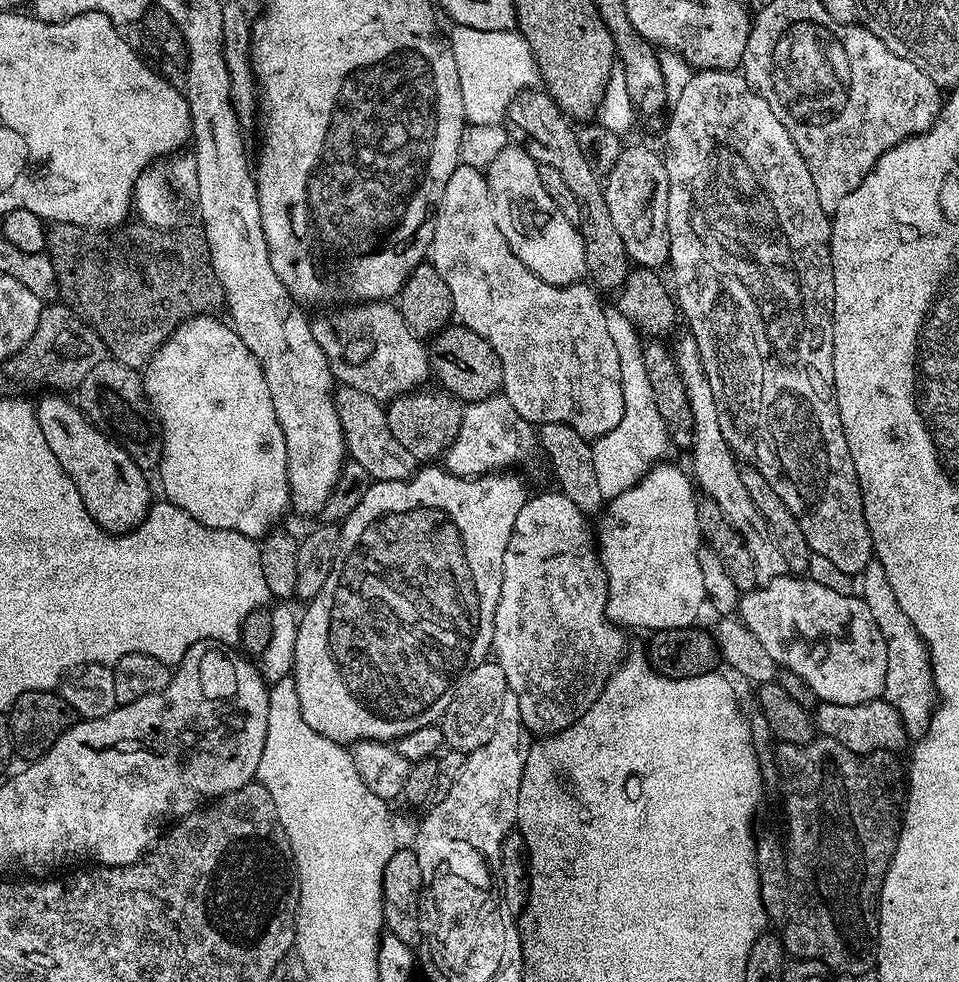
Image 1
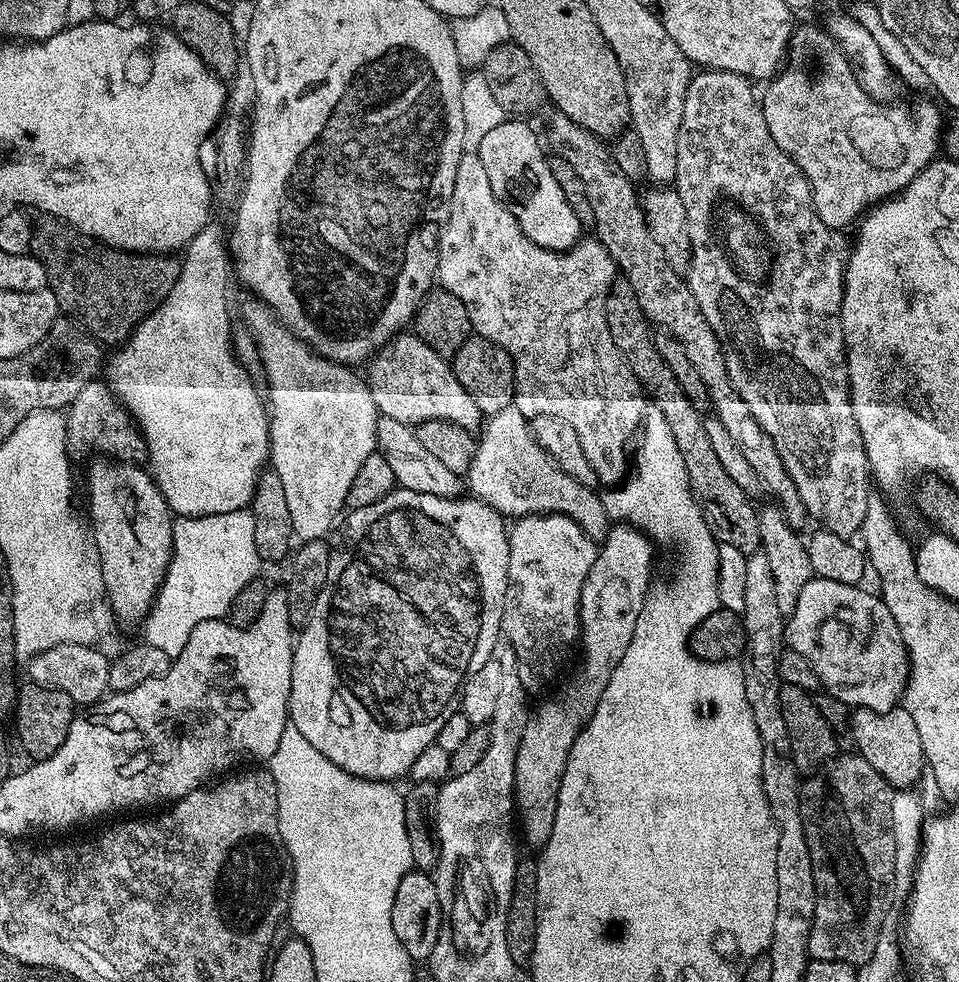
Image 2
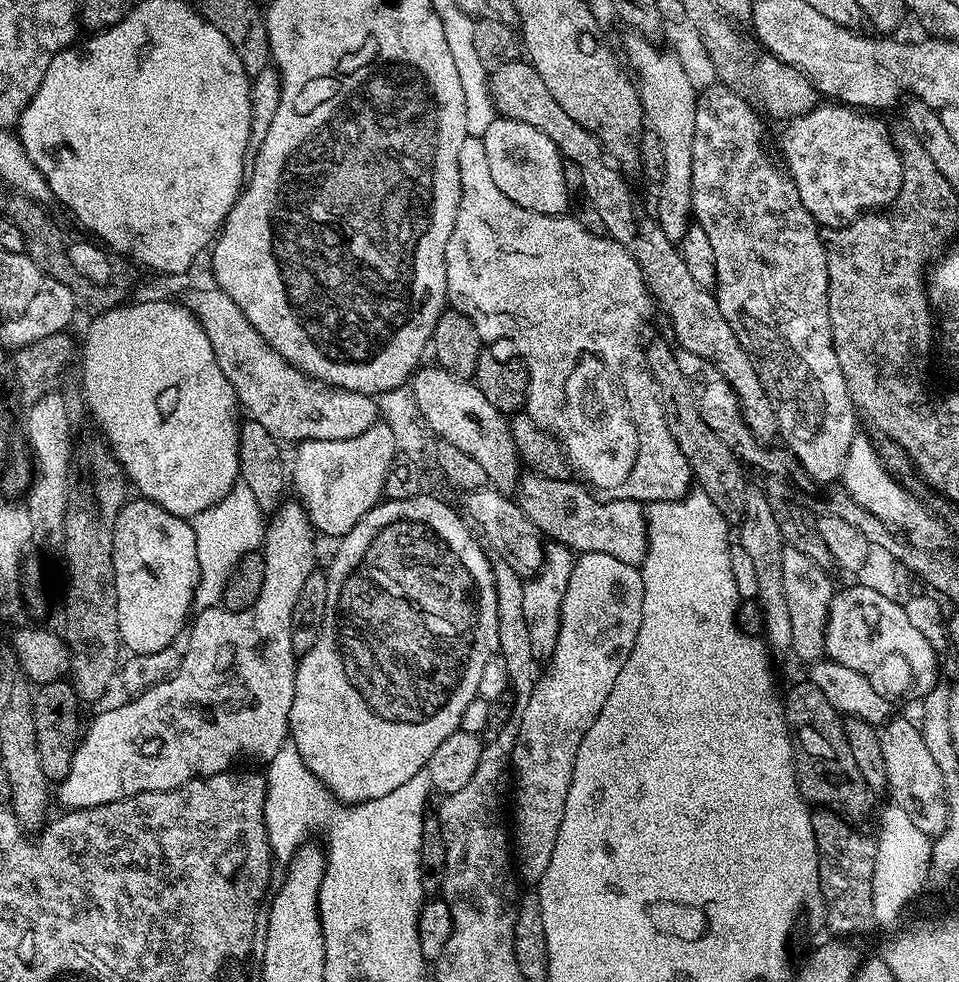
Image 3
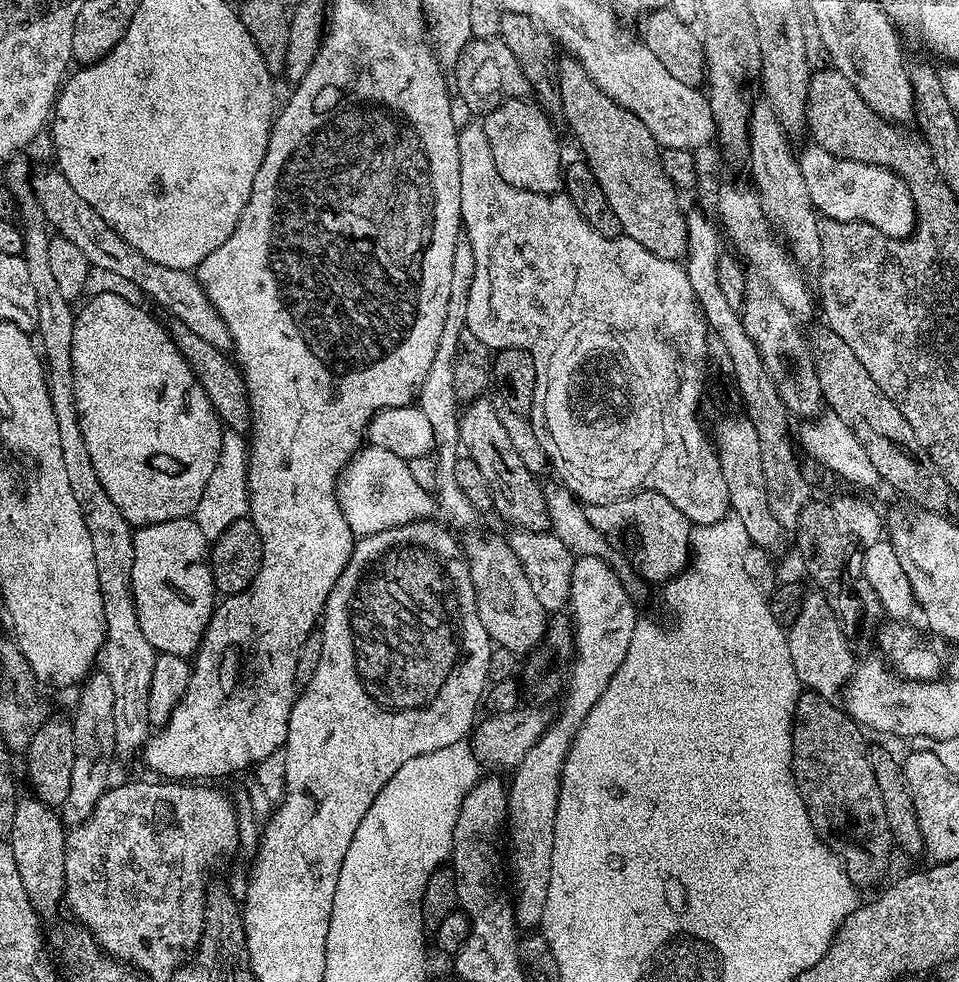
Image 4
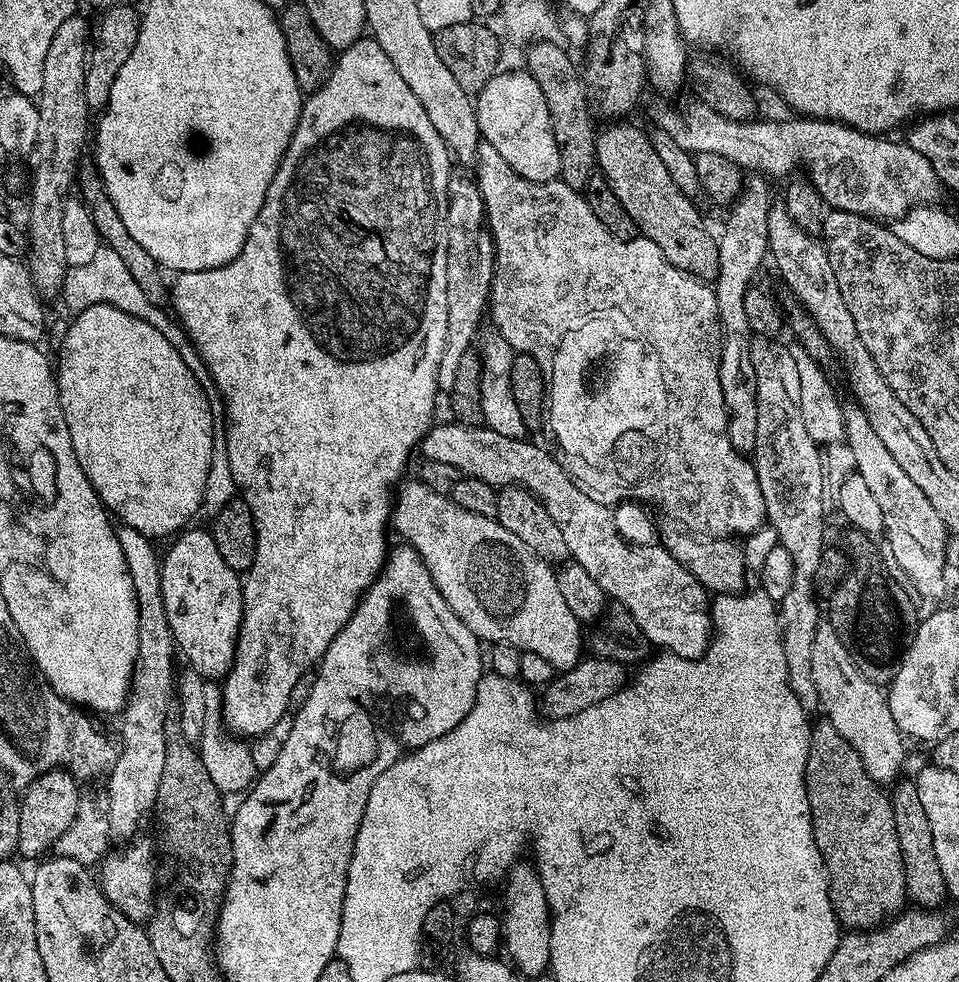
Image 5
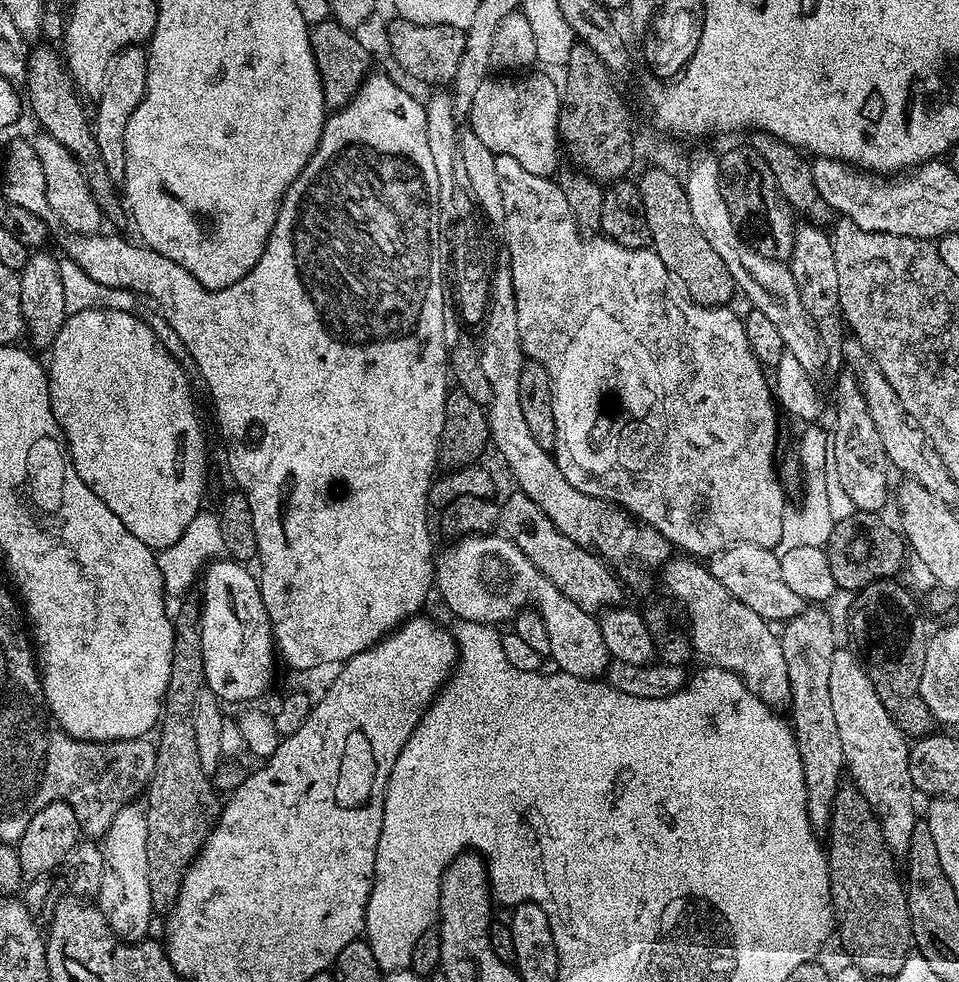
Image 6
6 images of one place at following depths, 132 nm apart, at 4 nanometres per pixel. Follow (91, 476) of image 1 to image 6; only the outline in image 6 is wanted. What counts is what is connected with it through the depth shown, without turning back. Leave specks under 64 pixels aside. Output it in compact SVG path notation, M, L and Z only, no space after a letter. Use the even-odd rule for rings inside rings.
M216 558L211 561L203 569L202 580L204 578L204 585L200 588L199 599L202 601L202 607L200 610L200 633L202 634L202 662L204 663L204 683L211 692L216 695L221 702L227 702L228 700L232 704L236 704L239 700L256 700L268 687L272 684L272 667L278 664L278 656L274 651L274 641L272 638L272 623L270 618L266 614L266 606L262 602L260 597L260 586L255 575L252 576L247 572L243 563L237 562L231 558Z

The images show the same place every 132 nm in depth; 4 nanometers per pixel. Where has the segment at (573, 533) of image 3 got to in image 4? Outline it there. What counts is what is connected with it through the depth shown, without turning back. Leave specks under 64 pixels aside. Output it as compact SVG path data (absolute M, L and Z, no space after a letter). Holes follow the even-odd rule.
M634 492L609 504L593 504L588 508L588 517L593 526L602 533L624 532L633 528L640 539L640 568L648 580L667 582L679 576L690 563L693 525L670 502L657 492Z

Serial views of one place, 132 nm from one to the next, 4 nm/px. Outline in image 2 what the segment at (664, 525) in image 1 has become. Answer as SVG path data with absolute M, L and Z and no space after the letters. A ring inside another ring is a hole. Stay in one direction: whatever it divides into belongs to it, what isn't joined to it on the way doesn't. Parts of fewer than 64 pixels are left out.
M620 522L609 527L608 537L598 548L596 561L586 574L586 582L580 595L580 644L584 657L580 660L580 669L568 680L568 685L553 700L545 704L535 705L534 711L526 722L526 730L522 730L522 742L518 742L518 758L514 762L514 812L518 817L522 836L533 844L536 850L544 847L550 838L550 830L554 830L554 814L556 813L556 795L558 786L562 786L562 776L568 771L568 751L574 746L578 734L594 714L598 702L602 698L602 690L606 690L606 682L610 682L610 674L618 662L622 662L622 654L626 654L626 646L630 646L630 638L634 634L634 622L638 622L638 614L642 610L650 591L652 580L652 547L653 541L645 536L639 528Z

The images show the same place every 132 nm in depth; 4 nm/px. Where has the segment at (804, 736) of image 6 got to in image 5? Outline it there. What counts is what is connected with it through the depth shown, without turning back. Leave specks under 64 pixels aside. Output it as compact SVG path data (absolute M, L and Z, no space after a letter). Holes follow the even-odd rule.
M755 337L751 344L751 365L754 366L755 402L757 403L757 429L755 430L755 445L752 447L751 457L755 466L755 474L761 487L763 502L766 503L767 523L774 528L779 545L790 552L792 558L791 588L786 592L784 599L777 605L779 633L782 634L782 646L786 655L788 681L798 700L802 702L805 711L813 711L819 707L817 687L814 686L811 665L811 647L814 646L814 636L817 626L822 623L822 610L818 608L818 600L814 576L818 569L823 551L824 542L824 515L826 509L823 500L824 466L820 452L821 447L816 444L807 433L806 424L802 419L801 386L797 366L797 355L790 352L781 341L773 337Z

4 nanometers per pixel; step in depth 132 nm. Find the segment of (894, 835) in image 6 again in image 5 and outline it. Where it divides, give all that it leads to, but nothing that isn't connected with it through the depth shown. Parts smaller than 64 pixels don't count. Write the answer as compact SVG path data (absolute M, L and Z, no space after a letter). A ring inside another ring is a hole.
M822 622L817 626L814 646L811 647L810 667L823 715L832 723L834 730L838 730L838 734L842 734L842 738L846 738L846 742L858 750L858 758L862 758L866 774L870 774L876 784L891 785L903 773L900 771L904 768L906 737L898 730L894 714L890 714L890 706L881 685L870 682L862 670L858 670L831 623Z

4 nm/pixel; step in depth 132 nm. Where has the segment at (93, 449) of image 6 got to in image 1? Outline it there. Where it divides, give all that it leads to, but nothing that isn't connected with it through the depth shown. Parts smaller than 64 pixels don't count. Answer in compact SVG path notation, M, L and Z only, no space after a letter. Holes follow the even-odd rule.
M212 314L191 316L183 324L179 324L174 334L158 349L143 369L144 389L156 417L160 419L160 431L164 434L164 456L160 459L158 475L164 487L167 503L177 504L184 512L190 514L202 526L218 530L234 530L238 534L246 534L253 538L263 538L280 520L280 515L290 508L290 486L288 485L288 467L286 466L286 438L282 434L282 426L278 426L278 414L274 414L274 398L270 398L270 386L266 386L266 374L262 374L262 366L250 350L246 350L246 342L238 338L231 323L223 319L215 320Z

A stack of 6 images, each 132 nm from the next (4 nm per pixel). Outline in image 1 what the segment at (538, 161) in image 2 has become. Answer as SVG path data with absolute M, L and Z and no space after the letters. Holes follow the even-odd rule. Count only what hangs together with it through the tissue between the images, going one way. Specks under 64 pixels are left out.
M520 146L506 147L488 163L486 175L494 218L510 250L514 250L516 257L538 274L542 282L550 282L559 288L577 283L586 272L584 239L580 237L580 228L566 222L566 214L562 214L562 210L554 206L550 194L546 194L542 178L538 178L538 165L531 154Z

